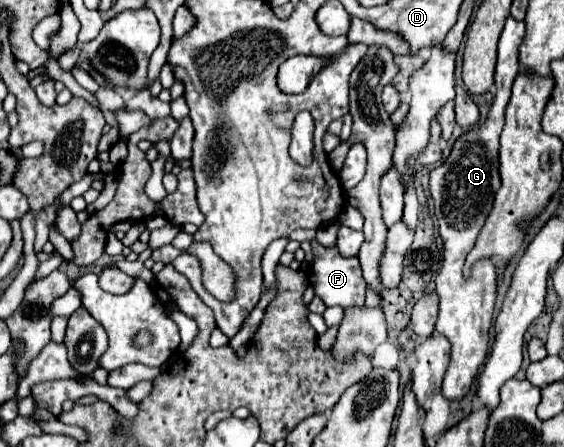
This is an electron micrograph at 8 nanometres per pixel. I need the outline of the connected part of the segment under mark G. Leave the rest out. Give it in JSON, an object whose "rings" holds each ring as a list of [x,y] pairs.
{"rings":[[[514,17],[506,19],[504,31],[498,41],[498,63],[494,71],[494,85],[496,95],[492,107],[488,111],[488,119],[476,127],[470,127],[464,135],[460,135],[450,151],[450,155],[430,171],[430,195],[434,201],[434,213],[438,219],[438,233],[444,243],[444,263],[440,273],[436,275],[436,293],[440,295],[440,313],[436,321],[436,331],[448,337],[450,349],[450,363],[444,373],[442,391],[448,399],[462,399],[482,361],[488,355],[488,339],[490,339],[490,323],[496,299],[496,269],[490,259],[480,259],[474,267],[470,277],[464,277],[462,265],[468,251],[474,247],[476,237],[492,209],[494,195],[500,189],[500,173],[498,173],[498,137],[504,127],[504,107],[510,99],[512,83],[520,71],[518,63],[518,47],[524,39],[526,25],[524,21],[516,21]]]}

